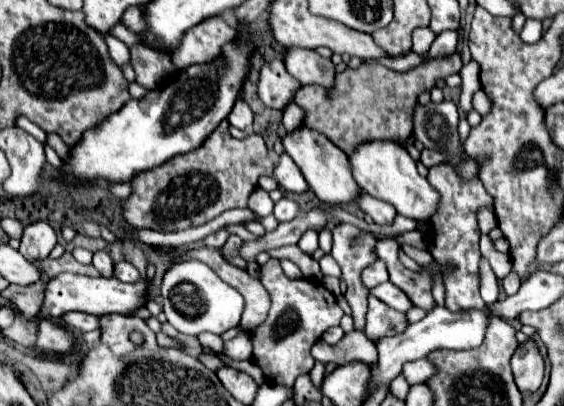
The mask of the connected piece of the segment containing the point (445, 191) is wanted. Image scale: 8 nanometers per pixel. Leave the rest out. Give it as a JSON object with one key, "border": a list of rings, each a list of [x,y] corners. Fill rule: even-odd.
{"border":[[[440,164],[430,168],[428,172],[430,184],[438,190],[440,202],[438,212],[430,216],[432,232],[428,234],[428,252],[438,260],[440,266],[450,268],[444,272],[444,288],[446,288],[446,308],[462,310],[462,308],[478,308],[484,310],[486,304],[480,300],[480,276],[478,276],[478,262],[480,262],[480,230],[476,224],[476,210],[480,206],[492,206],[490,194],[484,190],[478,174],[470,180],[462,180],[452,164]]]}

